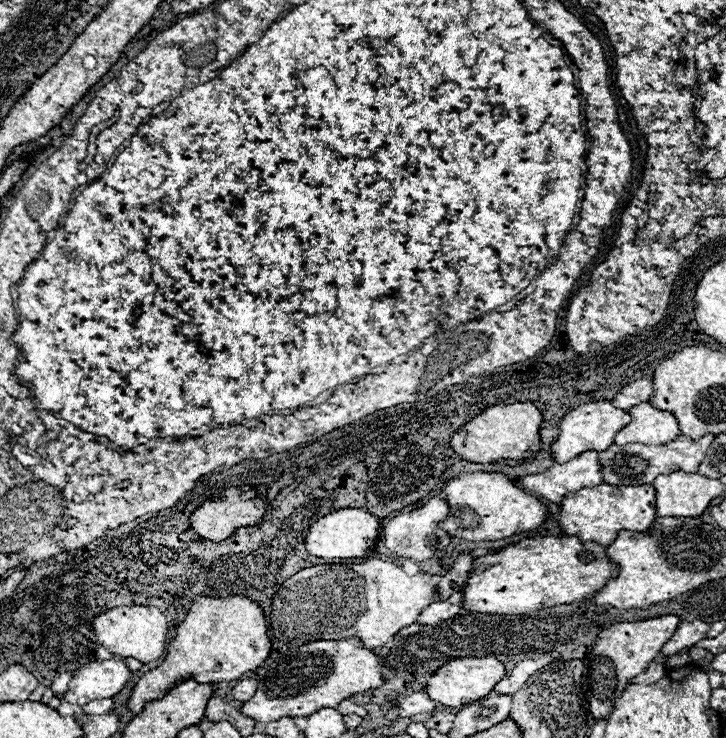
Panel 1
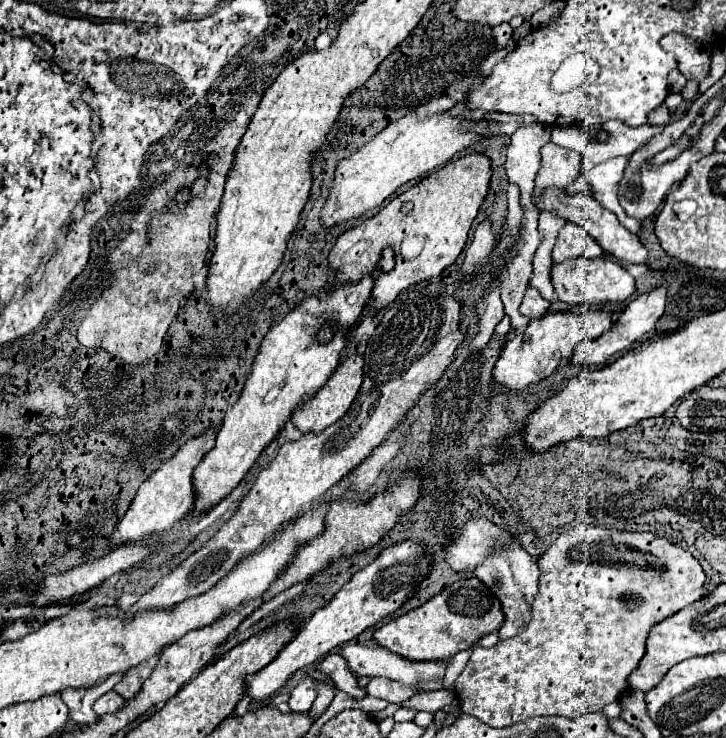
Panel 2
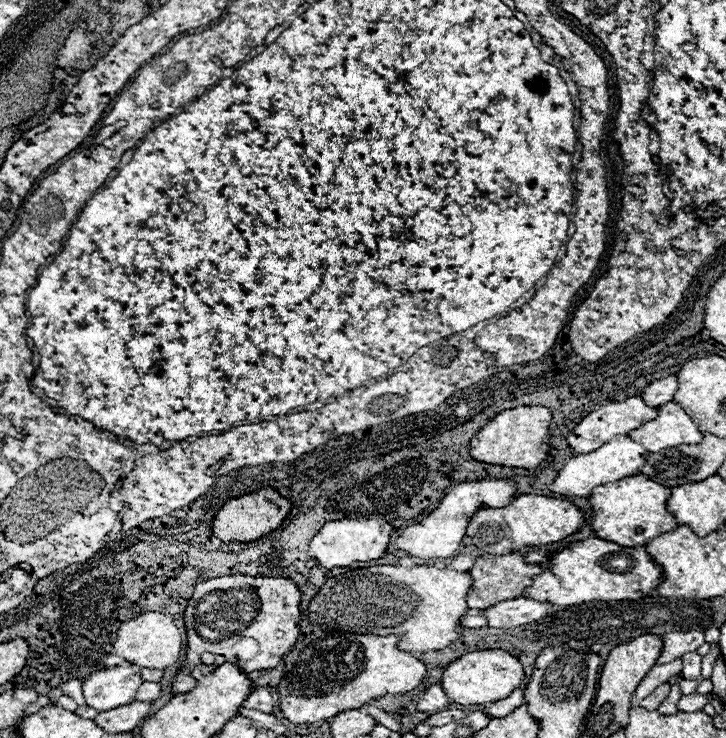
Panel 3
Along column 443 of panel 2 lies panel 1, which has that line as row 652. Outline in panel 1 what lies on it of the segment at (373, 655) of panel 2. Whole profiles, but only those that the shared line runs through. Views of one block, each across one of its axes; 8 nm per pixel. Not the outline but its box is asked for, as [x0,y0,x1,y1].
[662,622,710,656]

